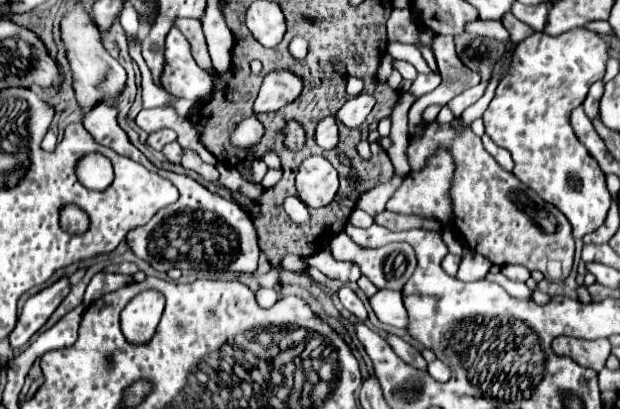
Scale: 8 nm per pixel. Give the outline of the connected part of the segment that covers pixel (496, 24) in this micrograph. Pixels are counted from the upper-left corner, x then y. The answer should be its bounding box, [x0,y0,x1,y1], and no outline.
[468,21,512,51]

